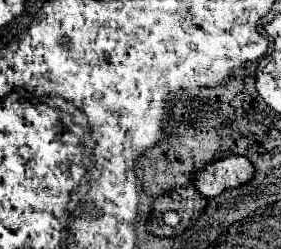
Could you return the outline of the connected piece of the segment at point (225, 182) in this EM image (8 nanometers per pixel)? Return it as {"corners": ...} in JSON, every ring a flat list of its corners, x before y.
{"corners":[[229,157,217,163,209,163,201,175,197,175,195,187,205,197,217,197,229,189,241,187,253,179,253,163,245,157]]}

